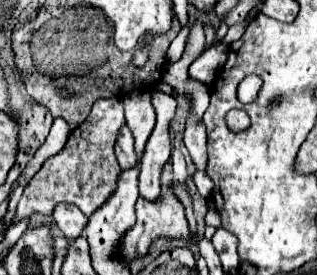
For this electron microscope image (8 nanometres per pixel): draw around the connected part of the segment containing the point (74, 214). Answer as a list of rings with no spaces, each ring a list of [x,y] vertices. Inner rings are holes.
[[[62,203],[62,205],[58,205],[58,207],[54,209],[54,221],[58,223],[60,231],[62,231],[68,239],[76,239],[76,237],[82,235],[82,229],[86,227],[88,217],[86,217],[82,211],[78,211],[74,205]]]

